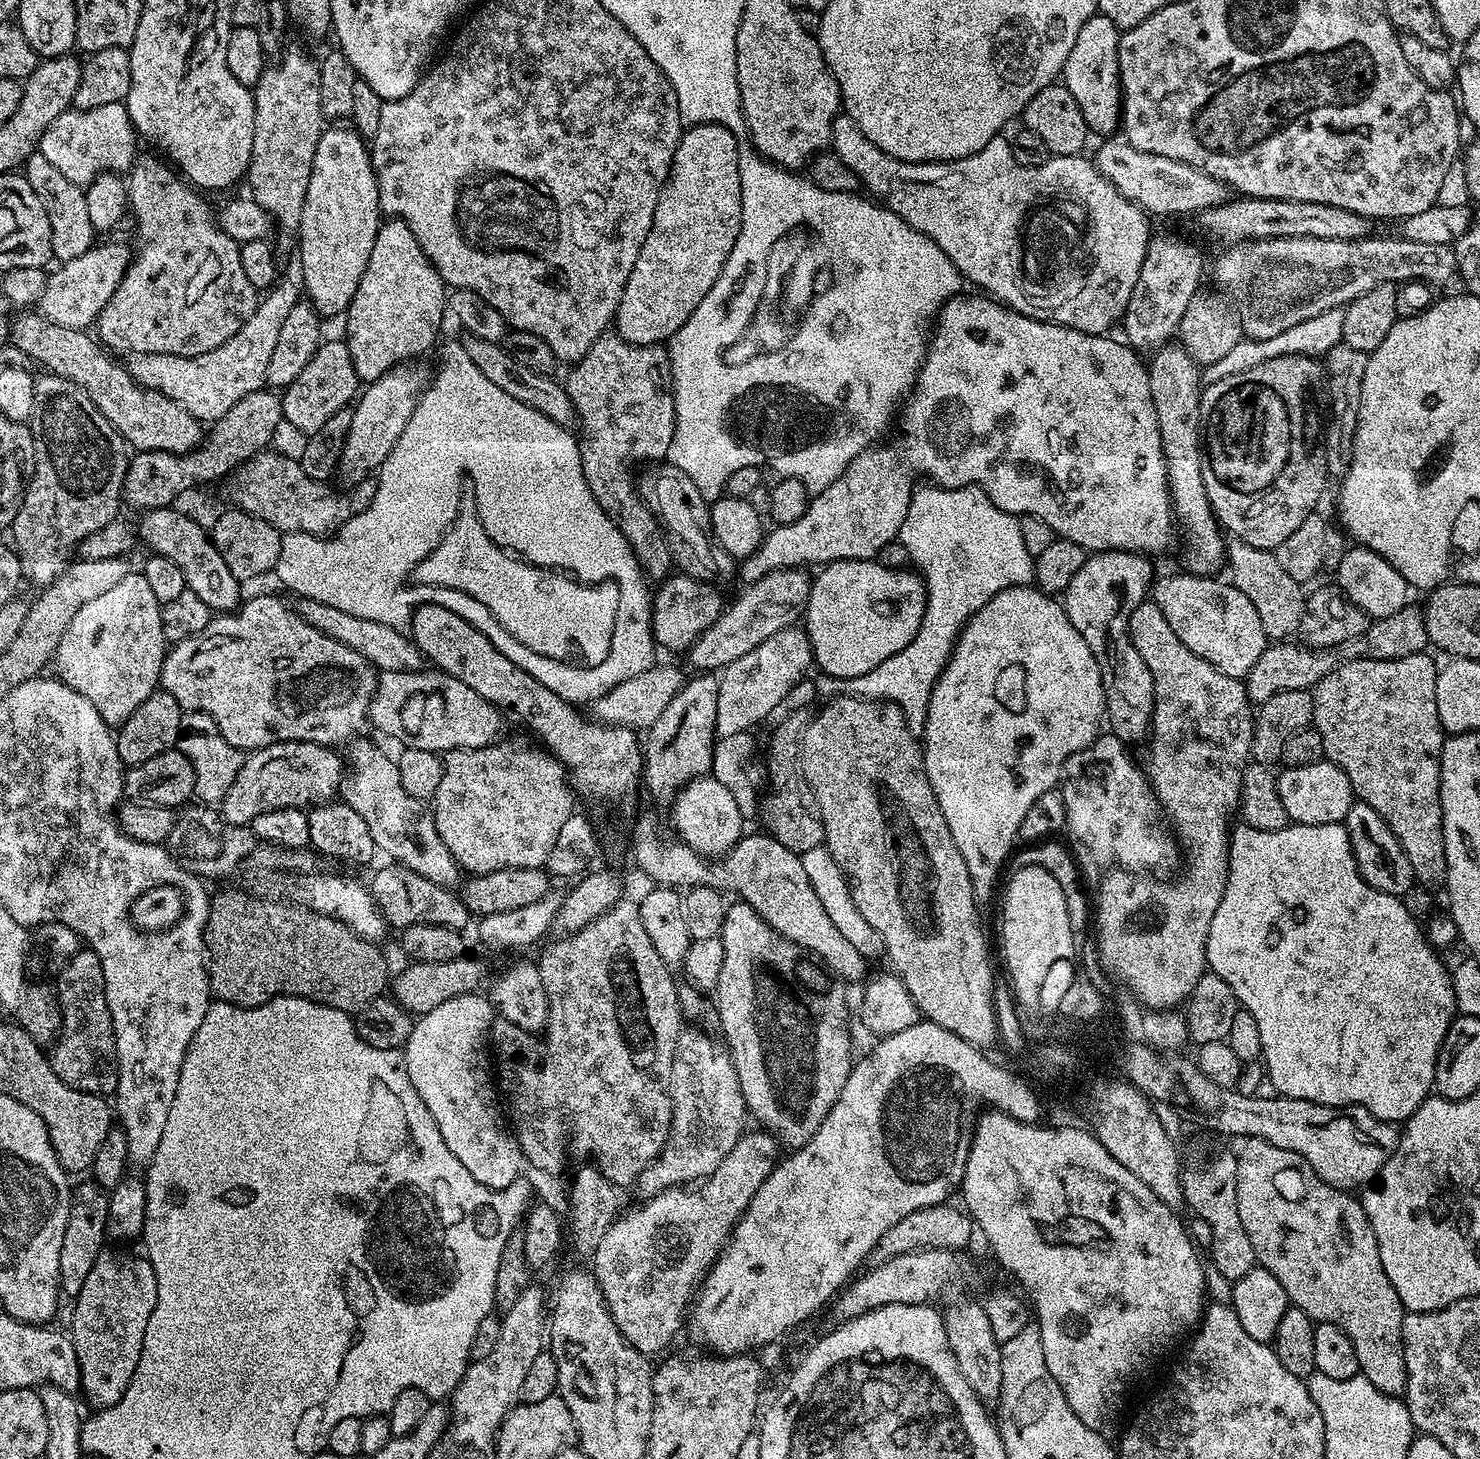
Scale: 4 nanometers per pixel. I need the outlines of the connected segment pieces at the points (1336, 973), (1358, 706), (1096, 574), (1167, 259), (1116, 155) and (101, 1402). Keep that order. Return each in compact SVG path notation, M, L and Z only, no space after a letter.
M1243 822L1237 823L1230 832L1228 881L1222 902L1218 902L1218 911L1214 913L1214 922L1210 922L1206 954L1208 968L1234 990L1239 1007L1254 1014L1254 1022L1258 1022L1258 1031L1262 1034L1262 1064L1268 1067L1268 1080L1279 1095L1302 1098L1331 1108L1357 1104L1380 1120L1389 1122L1408 1121L1414 1110L1428 1099L1436 1083L1436 1059L1440 1047L1457 1015L1452 974L1449 965L1440 961L1441 953L1432 947L1421 921L1410 915L1401 897L1379 892L1361 878L1343 824L1306 826L1289 823L1287 828L1267 832L1254 830Z
M1427 651L1410 654L1406 658L1393 660L1345 660L1339 668L1335 668L1326 678L1317 682L1314 689L1311 727L1322 738L1324 759L1338 766L1350 778L1353 797L1366 806L1374 806L1378 814L1390 826L1394 838L1402 846L1406 858L1410 858L1410 866L1414 870L1417 885L1429 890L1443 889L1448 882L1448 867L1446 866L1446 846L1444 845L1444 823L1442 822L1442 802L1440 801L1440 751L1444 749L1446 733L1438 718L1438 702L1436 701L1436 673L1438 664L1428 657Z
M1097 552L1089 555L1082 570L1070 578L1070 586L1062 593L1062 603L1070 622L1074 622L1074 630L1086 638L1090 654L1094 654L1098 662L1110 731L1128 746L1149 735L1156 709L1156 691L1150 666L1142 662L1142 654L1138 654L1128 633L1134 610L1145 603L1154 583L1152 564L1148 560L1151 559L1139 552Z
M1174 234L1153 235L1120 324L1128 347L1151 354L1169 343L1180 327L1186 307L1198 294L1201 276L1202 256L1194 245Z
M1108 138L1094 155L1096 169L1130 202L1143 208L1145 213L1156 216L1176 216L1179 212L1199 214L1207 208L1217 208L1230 199L1230 189L1218 178L1174 158L1146 154L1130 146L1123 138Z
M105 1250L98 1254L98 1258L94 1262L94 1267L90 1269L89 1276L86 1277L86 1283L82 1286L82 1290L74 1298L76 1304L72 1308L72 1328L70 1327L70 1335L74 1342L74 1350L76 1357L80 1363L80 1387L82 1396L85 1401L89 1400L93 1405L93 1409L109 1408L114 1406L122 1398L122 1394L126 1394L126 1390L130 1386L130 1382L134 1378L134 1374L138 1370L138 1358L142 1354L144 1345L150 1336L150 1325L157 1315L156 1299L158 1298L158 1278L154 1278L154 1266L143 1255L135 1256L132 1252L111 1252Z

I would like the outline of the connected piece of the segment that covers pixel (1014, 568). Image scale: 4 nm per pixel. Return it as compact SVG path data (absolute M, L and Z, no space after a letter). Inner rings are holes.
M939 486L917 487L912 494L912 501L906 510L906 522L902 522L902 530L898 543L906 546L909 561L922 573L924 584L928 588L928 609L924 611L922 626L918 626L918 634L898 654L886 658L882 666L870 670L870 674L859 676L847 681L846 688L853 696L873 702L887 702L897 704L912 727L913 732L923 733L924 723L928 717L928 699L952 656L956 646L956 637L972 615L990 598L994 598L1007 588L1028 586L1034 580L1034 558L1026 550L1022 542L1022 530L1019 519L1002 511L981 489L970 488L942 488Z

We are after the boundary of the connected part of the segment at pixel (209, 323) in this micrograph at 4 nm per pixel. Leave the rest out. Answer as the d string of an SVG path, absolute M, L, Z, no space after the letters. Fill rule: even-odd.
M137 155L136 161L133 162L126 176L128 208L130 209L130 216L136 219L136 236L140 239L140 245L134 248L134 255L131 257L126 274L122 278L122 282L118 282L118 290L114 290L110 302L106 302L106 306L102 306L102 314L95 322L94 332L99 343L112 354L117 354L116 352L128 352L127 354L132 356L141 356L142 354L178 354L179 356L210 354L210 350L222 346L222 342L234 338L234 334L238 334L238 330L242 330L242 326L247 324L258 303L258 290L254 286L250 286L250 278L246 278L246 273L242 270L240 245L234 238L227 236L214 219L214 208L212 212L211 206L200 197L203 195L185 183L163 159L157 158L155 155L152 156Z

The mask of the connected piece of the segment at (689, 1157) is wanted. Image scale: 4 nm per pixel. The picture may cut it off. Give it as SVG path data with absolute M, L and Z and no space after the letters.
M688 1027L681 1031L674 1050L674 1066L670 1074L672 1125L668 1141L665 1142L664 1149L657 1156L655 1162L640 1175L638 1181L638 1189L640 1188L641 1197L644 1198L656 1196L668 1188L695 1185L710 1174L714 1174L714 1170L718 1170L718 1166L722 1166L722 1158L726 1158L726 1154L730 1154L730 1150L734 1150L734 1146L746 1131L746 1125L744 1125L746 1109L738 1082L738 1074L732 1065L732 1057L719 1043L716 1045L706 1033L699 1032L696 1029L699 1027Z

